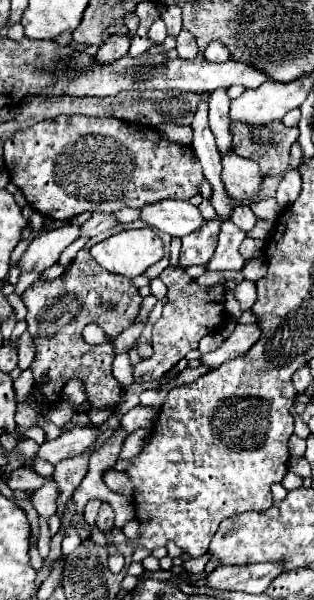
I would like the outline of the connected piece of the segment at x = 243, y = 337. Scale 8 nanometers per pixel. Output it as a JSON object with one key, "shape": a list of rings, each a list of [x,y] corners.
{"shape":[[[238,324],[236,330],[232,332],[232,336],[214,352],[208,352],[202,356],[202,364],[210,366],[210,368],[218,368],[222,362],[244,356],[260,338],[260,326],[256,324]]]}

